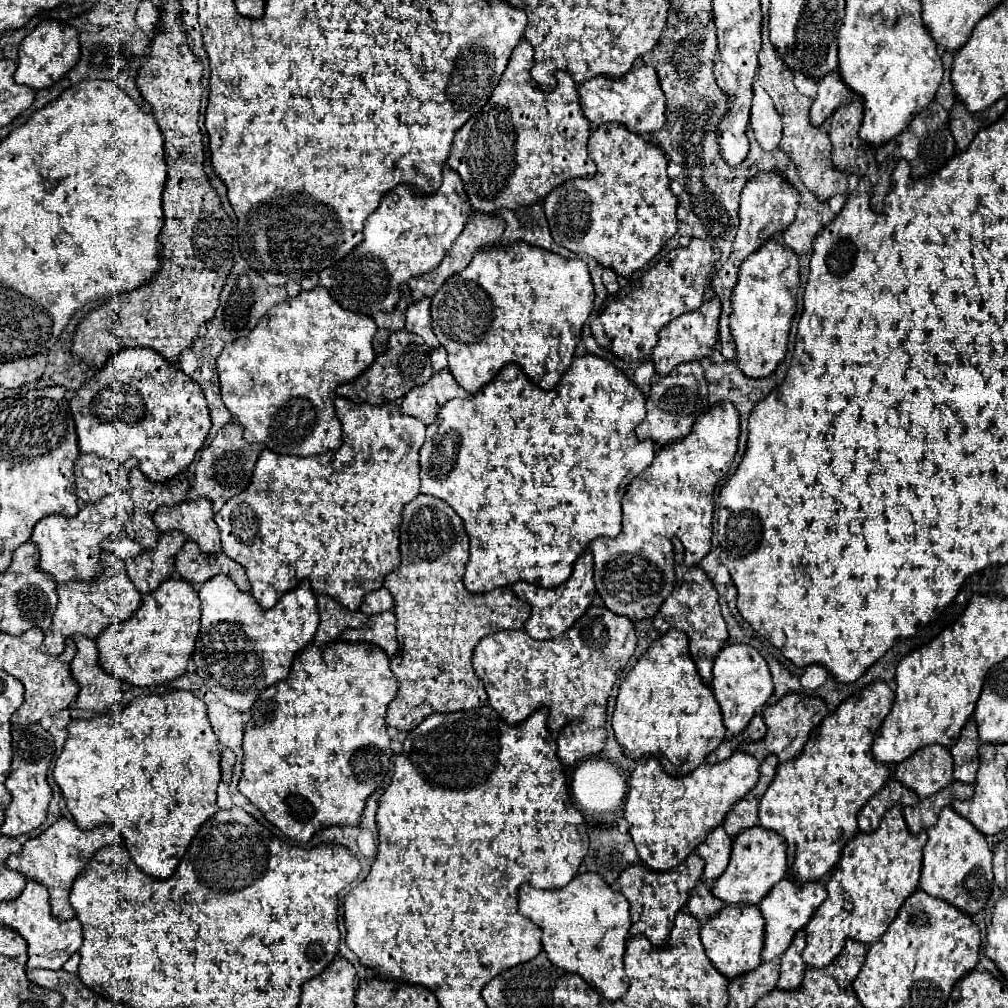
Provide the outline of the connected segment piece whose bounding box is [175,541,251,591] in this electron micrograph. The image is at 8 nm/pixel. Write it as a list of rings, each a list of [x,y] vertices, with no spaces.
[[[187,541],[175,557],[177,573],[189,583],[203,583],[213,575],[229,575],[241,591],[251,591],[247,573],[225,553],[201,553],[195,541]]]

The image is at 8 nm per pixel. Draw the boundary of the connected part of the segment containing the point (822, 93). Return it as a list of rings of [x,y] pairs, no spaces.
[[[833,71],[833,73],[827,73],[825,77],[821,77],[821,81],[817,83],[819,85],[819,91],[817,91],[817,97],[811,105],[811,121],[813,125],[821,125],[839,105],[845,105],[845,103],[851,103],[857,95],[855,91],[851,91],[839,71]]]

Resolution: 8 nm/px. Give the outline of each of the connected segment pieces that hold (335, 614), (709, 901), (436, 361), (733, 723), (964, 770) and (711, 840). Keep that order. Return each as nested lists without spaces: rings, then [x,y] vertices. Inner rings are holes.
[[[317,593],[317,607],[319,607],[319,627],[315,633],[313,643],[317,647],[325,647],[327,643],[335,641],[345,627],[361,627],[367,621],[367,615],[363,611],[351,611],[341,607],[333,597],[325,593]]]
[[[699,881],[697,883],[697,889],[693,889],[693,893],[689,895],[689,901],[687,901],[687,911],[699,919],[699,923],[705,923],[711,915],[715,915],[725,903],[717,901],[711,893],[711,889]]]
[[[437,347],[437,349],[431,351],[431,364],[435,371],[447,367],[447,353],[445,353],[445,349]]]
[[[727,643],[721,649],[721,653],[715,657],[711,687],[713,687],[715,699],[721,705],[723,723],[725,723],[727,731],[733,735],[741,733],[747,727],[747,723],[751,721],[751,717],[759,709],[763,709],[767,705],[769,697],[773,695],[773,679],[771,679],[767,661],[755,647],[741,645],[741,643]]]
[[[969,719],[961,731],[959,741],[953,745],[951,755],[955,759],[955,773],[953,777],[963,783],[975,783],[975,773],[979,767],[979,733],[977,733],[977,723]]]
[[[719,825],[717,829],[713,829],[705,841],[697,847],[697,853],[705,859],[705,871],[703,877],[707,881],[715,881],[729,863],[729,855],[731,855],[731,843],[733,839],[725,833],[725,829]]]

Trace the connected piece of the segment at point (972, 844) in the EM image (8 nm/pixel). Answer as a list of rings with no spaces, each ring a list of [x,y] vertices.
[[[945,807],[939,813],[939,819],[933,827],[927,829],[927,845],[923,849],[923,869],[919,879],[919,889],[929,895],[943,899],[963,913],[975,915],[981,911],[991,895],[993,871],[991,871],[991,849],[987,837],[981,837],[963,815],[959,815],[953,807]]]

